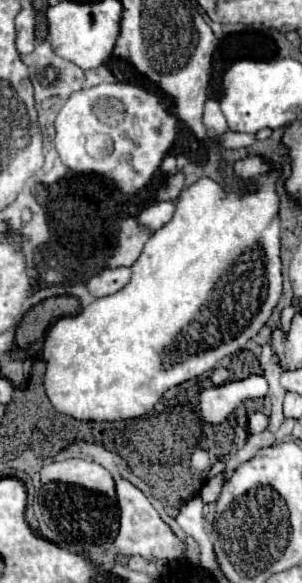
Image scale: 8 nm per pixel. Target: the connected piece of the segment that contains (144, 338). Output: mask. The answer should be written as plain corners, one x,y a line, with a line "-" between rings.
249,156
245,160
239,160
233,164
235,174
241,180
255,180
259,184
259,190
255,194
241,196
233,188
225,188
221,184
215,184
211,178
201,178
193,186
181,192
175,216
169,224
153,232
153,236
147,240
147,246
143,248
143,254
135,260
135,266
131,266
131,280
123,290
93,300
89,306
85,306
75,316
63,316
57,322
51,324
47,330
45,342
43,342
43,360
47,364
45,372
45,392
53,408
61,414
73,416
77,420
95,420
95,422
113,422
113,420
131,420
145,416
153,410
153,406
161,400
161,396
169,390
179,386
181,382
187,382
189,376
201,376
207,370
213,370
219,360
225,356
231,356
245,348
245,342
251,340
271,318
273,308
277,306
277,300
281,296
281,258
279,258
279,196
275,192
275,182
279,172
271,170
271,164
263,158

